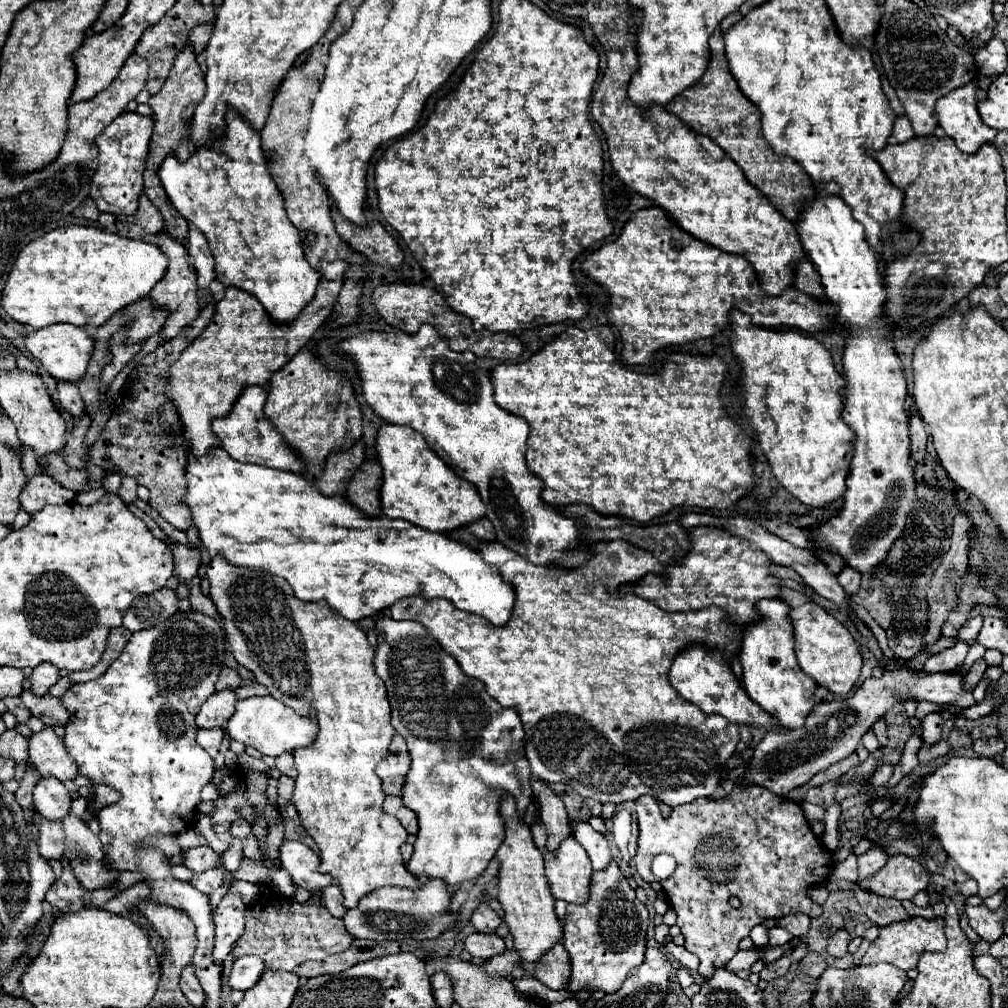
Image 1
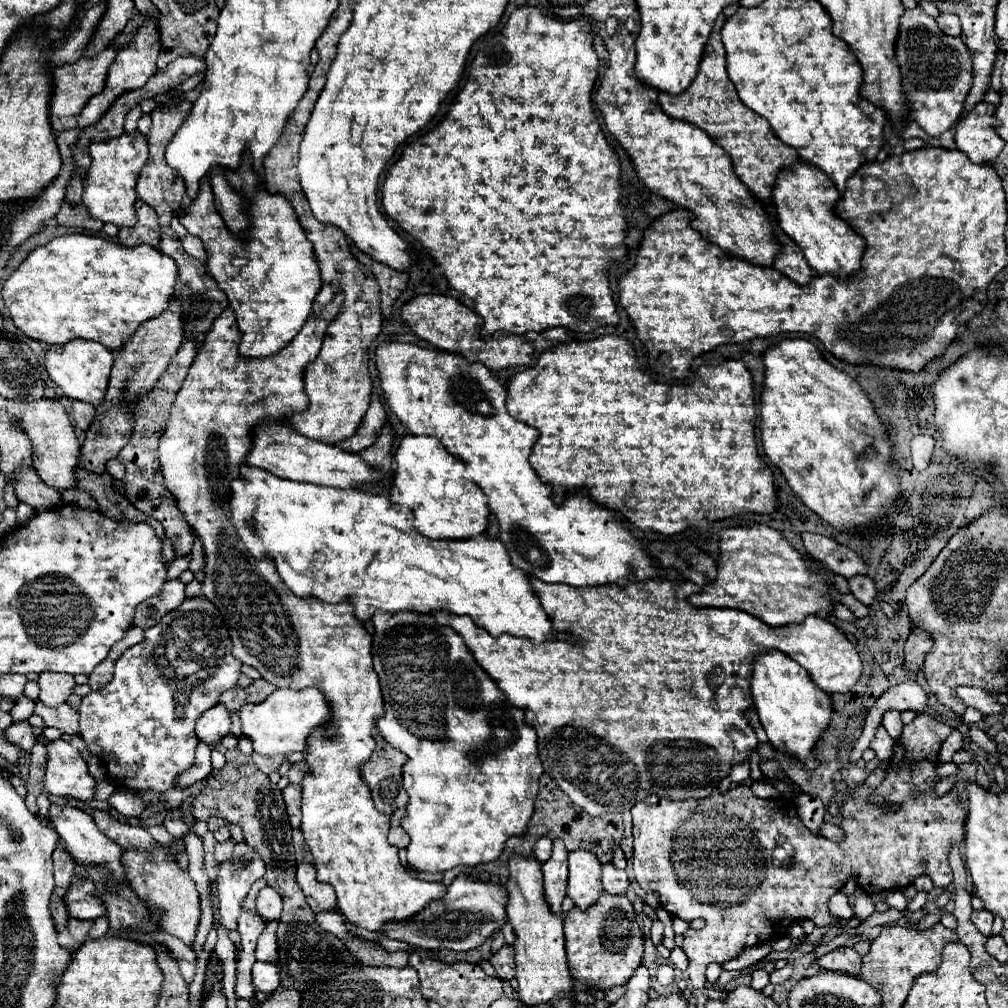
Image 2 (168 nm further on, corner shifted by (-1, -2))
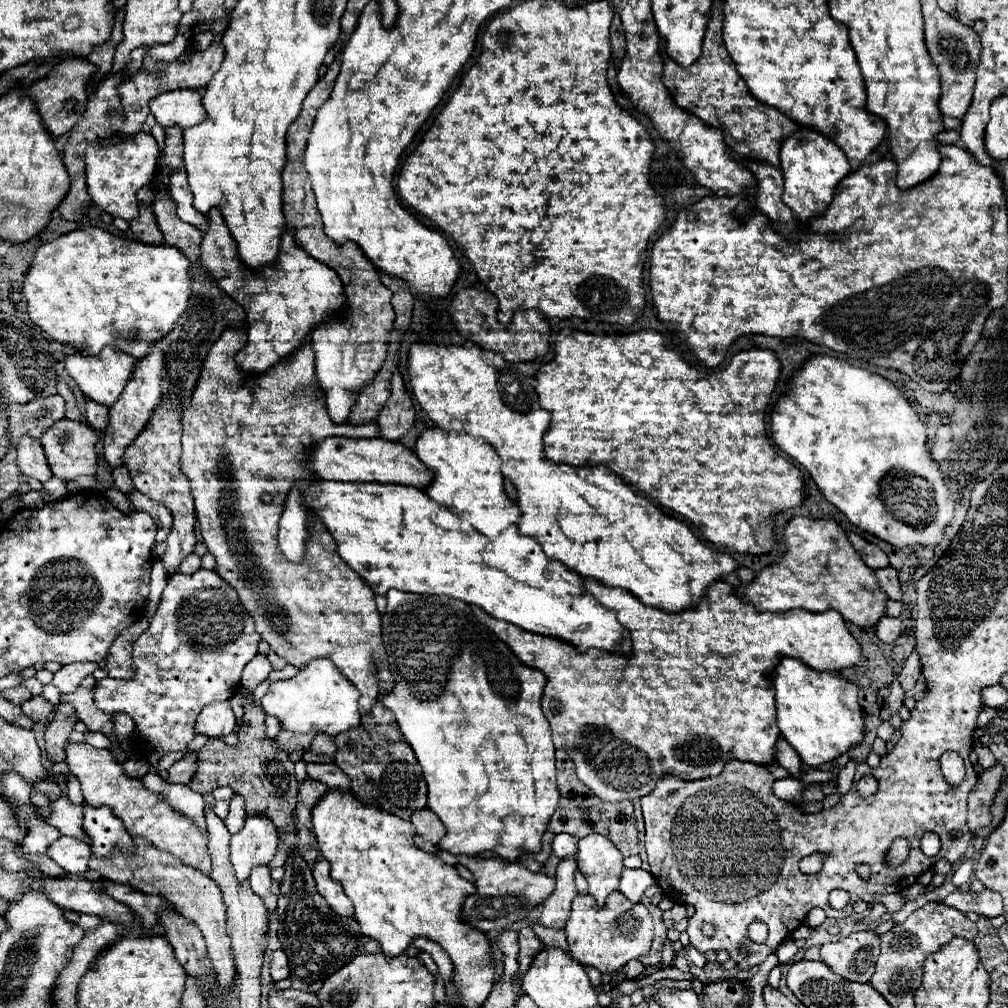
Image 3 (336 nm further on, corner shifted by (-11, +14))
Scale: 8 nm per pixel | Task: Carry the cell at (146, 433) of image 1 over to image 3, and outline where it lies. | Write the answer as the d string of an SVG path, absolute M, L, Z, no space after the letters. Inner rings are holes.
M173 384L173 388L161 398L159 406L153 410L153 416L149 424L141 430L141 434L133 440L133 444L127 446L125 450L125 466L131 474L131 480L139 492L145 496L157 500L159 504L167 506L173 514L173 528L167 538L167 550L165 556L161 558L165 564L167 574L175 572L177 566L185 556L189 556L195 550L197 538L195 538L195 508L193 508L193 498L189 492L189 482L185 480L181 468L179 468L179 456L181 456L181 412L183 412L183 402L177 400L181 398L179 384Z

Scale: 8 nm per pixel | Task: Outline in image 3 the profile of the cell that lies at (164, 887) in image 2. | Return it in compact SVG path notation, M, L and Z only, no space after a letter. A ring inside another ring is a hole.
M67 742L65 744L65 764L69 768L69 774L75 776L81 784L81 792L85 796L87 804L93 806L109 806L115 816L119 816L127 828L127 832L133 838L145 838L149 840L157 850L167 852L175 858L179 858L185 866L191 866L205 876L211 872L211 860L207 854L207 836L195 828L185 816L173 812L173 808L159 800L157 794L145 790L139 780L127 778L123 768L113 760L109 750L97 750L87 742Z

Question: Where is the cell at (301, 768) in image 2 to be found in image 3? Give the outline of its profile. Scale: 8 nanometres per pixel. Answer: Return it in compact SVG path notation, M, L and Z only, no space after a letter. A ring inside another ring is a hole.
M307 762L307 774L313 776L313 780L325 782L329 788L349 788L349 778L337 768L335 762Z

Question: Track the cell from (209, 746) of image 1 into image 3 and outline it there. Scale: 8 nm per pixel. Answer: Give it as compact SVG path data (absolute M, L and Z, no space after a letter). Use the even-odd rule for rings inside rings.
M197 752L185 754L181 760L177 760L177 762L169 768L169 778L167 778L167 782L189 784L191 778L195 776L195 772L197 772L197 762L199 762Z

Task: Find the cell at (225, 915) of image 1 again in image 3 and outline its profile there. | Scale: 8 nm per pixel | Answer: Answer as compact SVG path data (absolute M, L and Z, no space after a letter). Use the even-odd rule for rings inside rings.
M251 816L239 834L231 836L231 864L237 880L243 884L251 870L269 864L277 852L277 830L269 820L257 820Z

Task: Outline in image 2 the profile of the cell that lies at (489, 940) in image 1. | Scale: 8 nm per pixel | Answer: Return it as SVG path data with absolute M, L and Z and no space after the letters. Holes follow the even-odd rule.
M503 946L497 954L491 954L491 964L493 964L493 968L495 968L495 972L497 972L497 978L501 978L501 980L511 980L511 978L515 978L515 960L513 960L513 956L515 956L515 950L513 950L513 946Z

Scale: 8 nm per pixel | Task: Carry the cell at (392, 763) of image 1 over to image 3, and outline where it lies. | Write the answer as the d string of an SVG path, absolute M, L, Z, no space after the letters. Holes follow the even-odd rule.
M379 702L363 716L361 724L335 736L337 754L335 764L351 778L351 790L367 800L379 804L383 810L409 820L411 812L427 806L427 784L423 770L417 764L411 748L405 744L393 714Z

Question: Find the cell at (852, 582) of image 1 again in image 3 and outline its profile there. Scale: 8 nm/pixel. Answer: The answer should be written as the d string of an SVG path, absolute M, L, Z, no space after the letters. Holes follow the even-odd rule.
M887 566L887 568L879 568L875 570L877 582L883 588L883 592L891 598L891 600L901 600L901 588L899 588L899 580L897 580L897 570Z

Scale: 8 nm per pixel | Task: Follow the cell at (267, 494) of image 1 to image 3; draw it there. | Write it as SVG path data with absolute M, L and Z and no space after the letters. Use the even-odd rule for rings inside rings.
M297 480L287 492L283 514L279 522L279 548L287 560L301 564L305 562L305 544L309 540L309 514L317 516L323 526L331 532L337 554L373 588L377 596L385 596L387 590L395 588L401 592L435 594L463 600L483 608L487 614L499 620L507 620L529 632L561 638L585 652L591 646L607 652L629 654L629 634L617 622L615 612L605 610L589 594L583 594L579 574L567 570L561 562L547 560L541 544L531 536L521 536L517 524L503 530L497 540L489 540L473 528L463 528L455 512L445 506L437 506L425 498L425 492L415 486L403 484L381 484L381 482L333 482L333 480Z

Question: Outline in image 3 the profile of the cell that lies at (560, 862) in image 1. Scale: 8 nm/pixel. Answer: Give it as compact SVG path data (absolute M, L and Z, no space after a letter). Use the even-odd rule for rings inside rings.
M585 836L579 840L577 864L589 884L589 894L603 904L605 898L619 886L623 870L621 852L617 852L613 842L605 836Z

